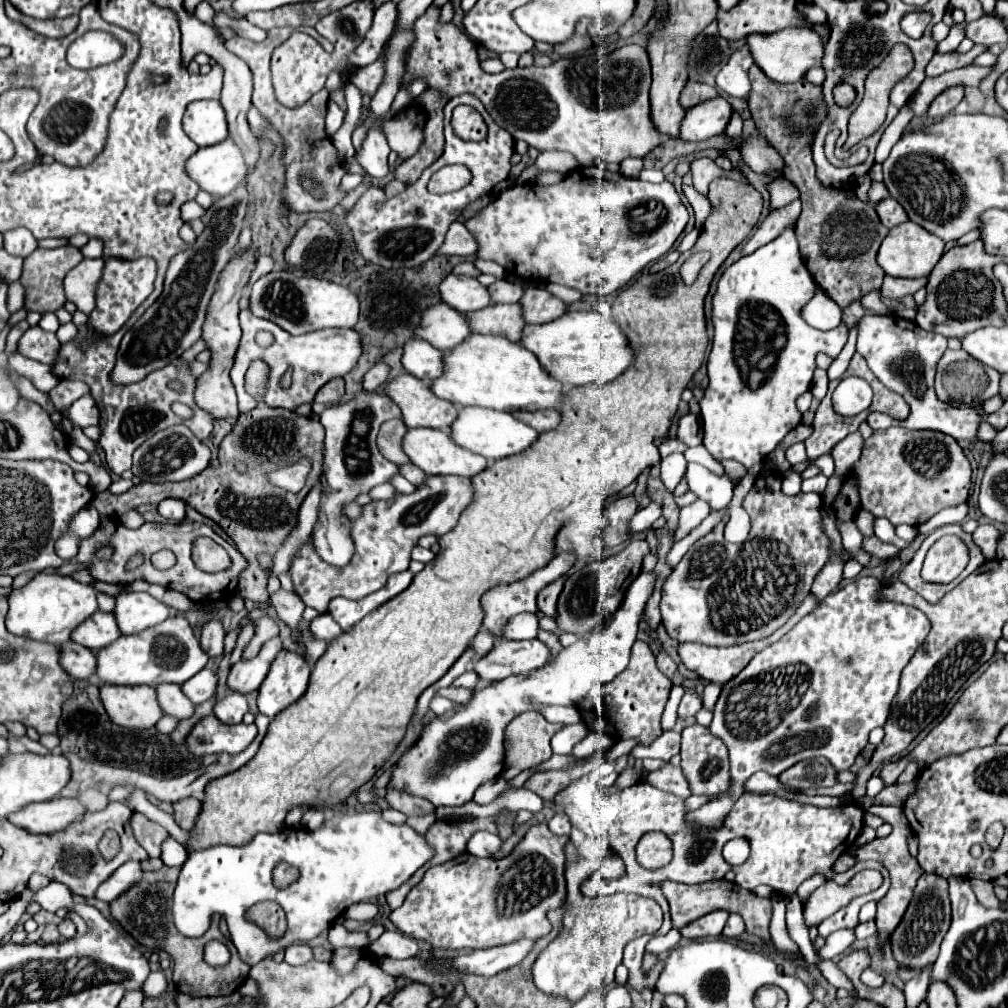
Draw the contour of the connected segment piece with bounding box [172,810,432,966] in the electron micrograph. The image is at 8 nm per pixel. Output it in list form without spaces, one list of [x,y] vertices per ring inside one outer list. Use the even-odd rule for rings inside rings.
[[[374,810],[342,814],[314,832],[284,828],[276,834],[258,834],[242,848],[214,846],[190,852],[174,892],[174,924],[184,936],[197,938],[210,928],[212,914],[222,914],[240,958],[254,966],[288,944],[316,938],[322,930],[330,928],[350,904],[396,890],[430,858],[432,850],[424,836],[406,824],[388,824],[382,814]],[[280,860],[300,870],[300,878],[284,890],[272,884],[272,870]],[[262,900],[278,902],[286,912],[288,930],[280,940],[272,940],[244,916],[252,904]]]

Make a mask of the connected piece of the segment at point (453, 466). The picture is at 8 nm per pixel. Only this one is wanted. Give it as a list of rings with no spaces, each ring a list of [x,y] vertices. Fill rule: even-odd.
[[[414,428],[406,432],[406,438],[402,440],[402,450],[410,458],[414,466],[424,470],[424,474],[434,476],[434,474],[456,474],[456,476],[476,476],[488,466],[488,460],[460,448],[458,444],[452,442],[450,432],[446,430],[434,430],[434,428]]]

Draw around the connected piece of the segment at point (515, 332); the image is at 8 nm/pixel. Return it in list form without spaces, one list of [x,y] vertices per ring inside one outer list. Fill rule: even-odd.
[[[490,304],[486,310],[474,310],[474,314],[466,314],[470,318],[470,330],[476,334],[494,334],[494,336],[504,336],[512,342],[518,342],[522,336],[524,328],[524,318],[522,318],[522,308],[520,304]]]

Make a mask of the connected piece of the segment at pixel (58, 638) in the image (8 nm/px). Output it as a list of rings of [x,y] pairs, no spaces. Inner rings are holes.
[[[36,574],[26,586],[12,588],[8,596],[8,614],[6,614],[6,628],[16,636],[28,636],[40,642],[50,644],[64,644],[70,640],[70,632],[88,616],[92,616],[96,606],[96,590],[92,586],[80,584],[70,576],[56,576],[56,574]]]

